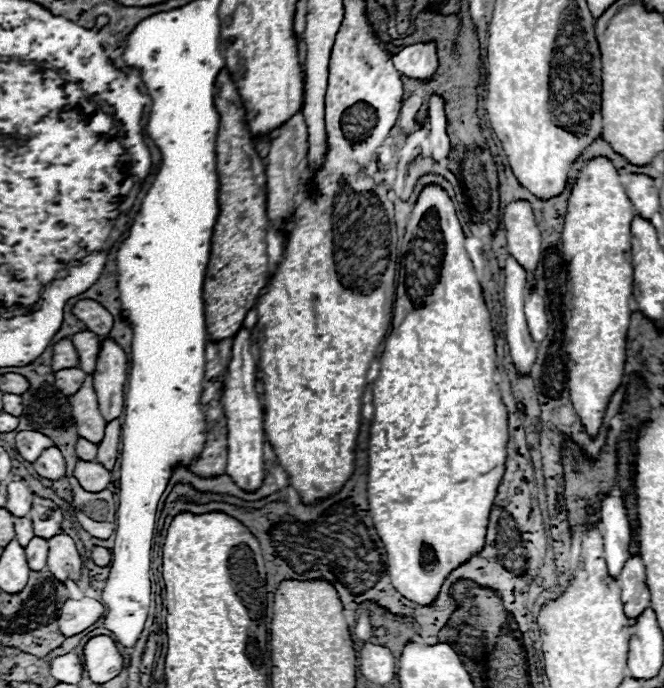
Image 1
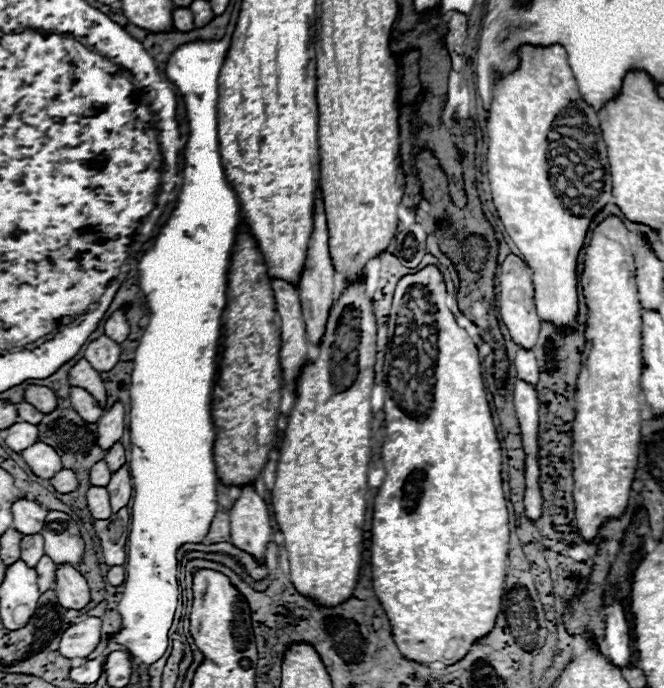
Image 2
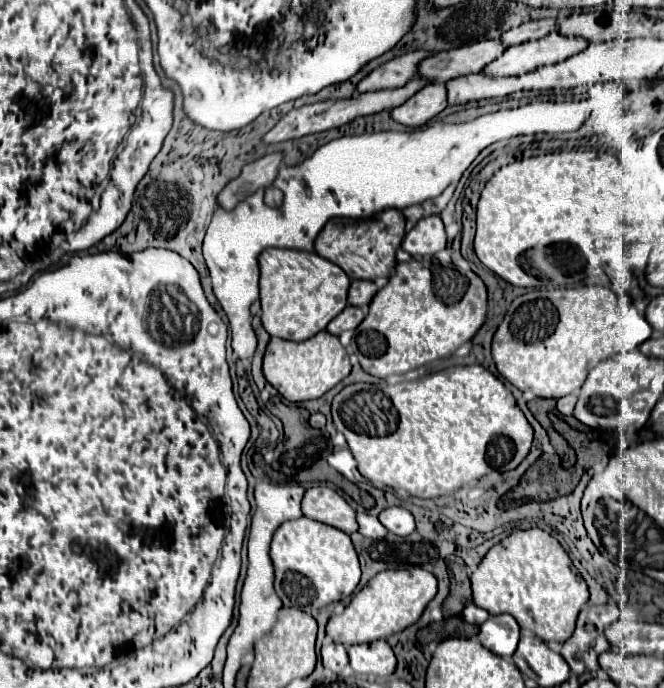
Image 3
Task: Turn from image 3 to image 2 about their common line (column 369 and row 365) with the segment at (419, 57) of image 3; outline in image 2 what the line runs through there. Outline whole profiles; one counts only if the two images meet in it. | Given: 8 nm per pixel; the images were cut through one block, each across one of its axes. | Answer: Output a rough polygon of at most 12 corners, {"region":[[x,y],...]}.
{"region":[[88,360],[68,374],[72,386],[88,390],[106,408],[106,386]]}

